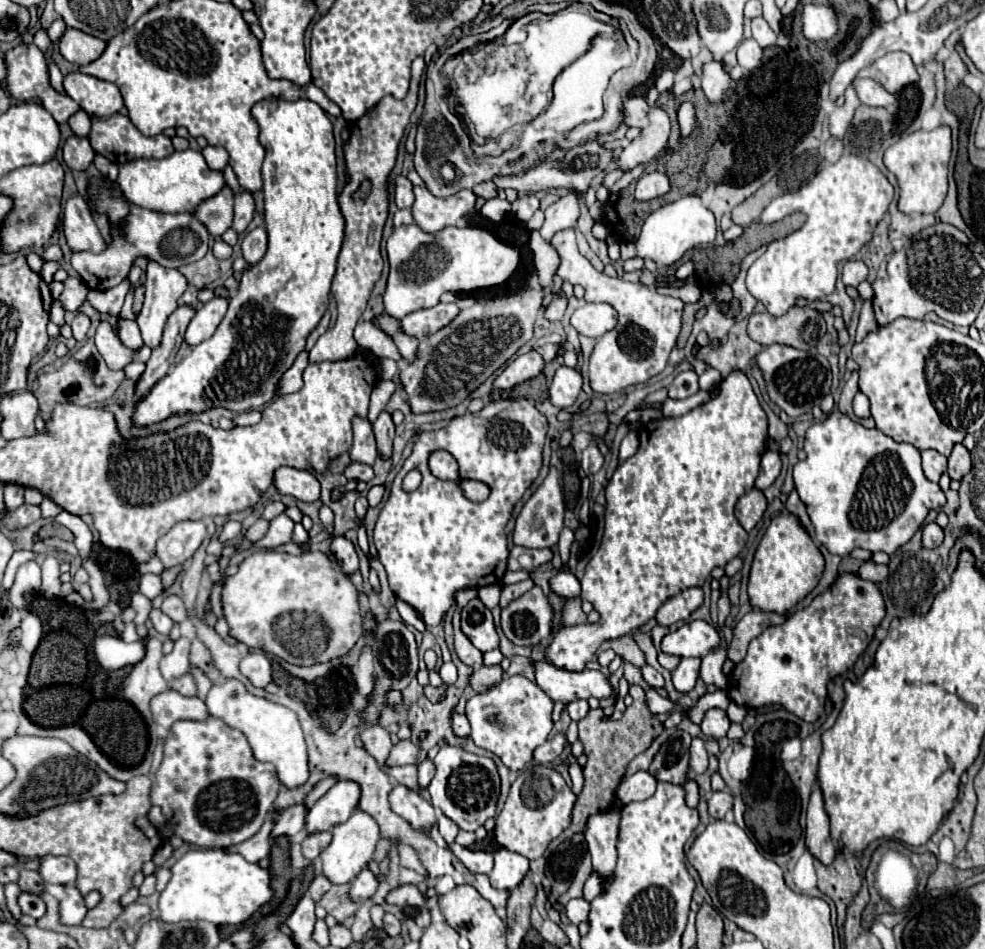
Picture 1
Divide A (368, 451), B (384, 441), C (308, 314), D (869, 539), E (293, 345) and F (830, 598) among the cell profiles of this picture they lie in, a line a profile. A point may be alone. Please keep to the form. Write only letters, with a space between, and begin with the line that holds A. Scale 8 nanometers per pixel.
A
B
C E
D
F

